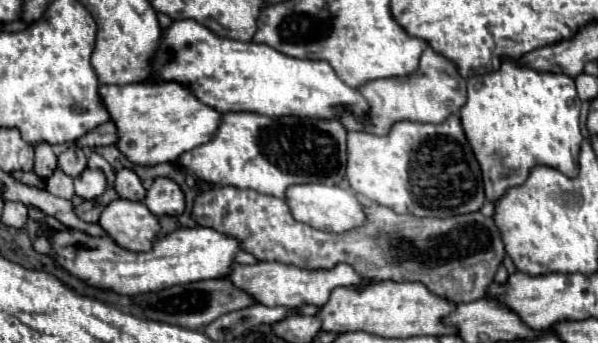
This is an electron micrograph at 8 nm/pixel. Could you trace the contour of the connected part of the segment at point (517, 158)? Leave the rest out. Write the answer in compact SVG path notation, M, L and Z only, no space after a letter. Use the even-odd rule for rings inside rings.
M510 57L502 59L498 71L468 79L468 95L466 105L460 109L460 123L478 159L488 201L494 203L498 197L504 195L506 189L522 185L528 177L528 171L536 165L554 167L568 177L574 177L578 173L578 153L582 143L580 107L582 101L578 99L572 77L566 77L562 73L540 73L532 67L520 65L516 59Z

